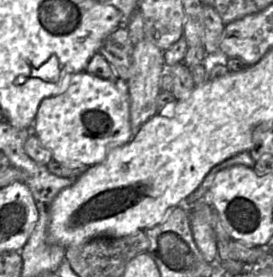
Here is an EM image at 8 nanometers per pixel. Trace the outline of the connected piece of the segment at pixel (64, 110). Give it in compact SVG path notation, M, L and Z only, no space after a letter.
M85 71L66 75L64 89L41 100L34 135L51 152L52 161L71 168L90 168L133 137L129 95L119 91L115 83Z

